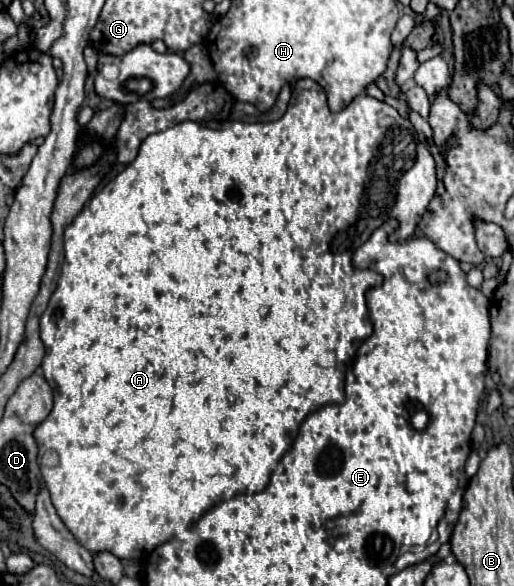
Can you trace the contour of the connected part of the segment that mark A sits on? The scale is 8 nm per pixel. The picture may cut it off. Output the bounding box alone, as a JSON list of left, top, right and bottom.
[35,79,437,559]

